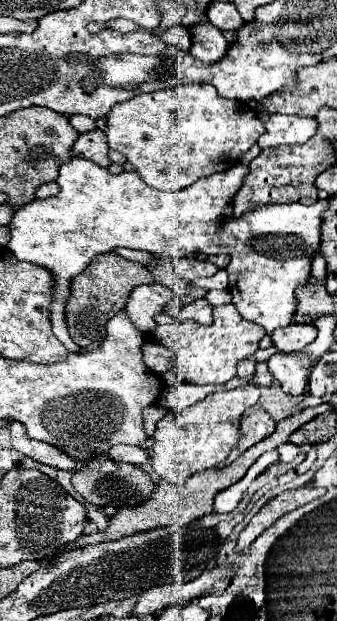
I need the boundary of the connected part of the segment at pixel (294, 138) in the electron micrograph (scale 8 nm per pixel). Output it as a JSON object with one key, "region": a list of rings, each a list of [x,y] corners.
{"region":[[[271,115],[265,123],[267,131],[259,137],[259,147],[277,147],[277,145],[304,144],[307,137],[315,135],[317,121],[303,119],[303,117],[285,117],[285,115]]]}

